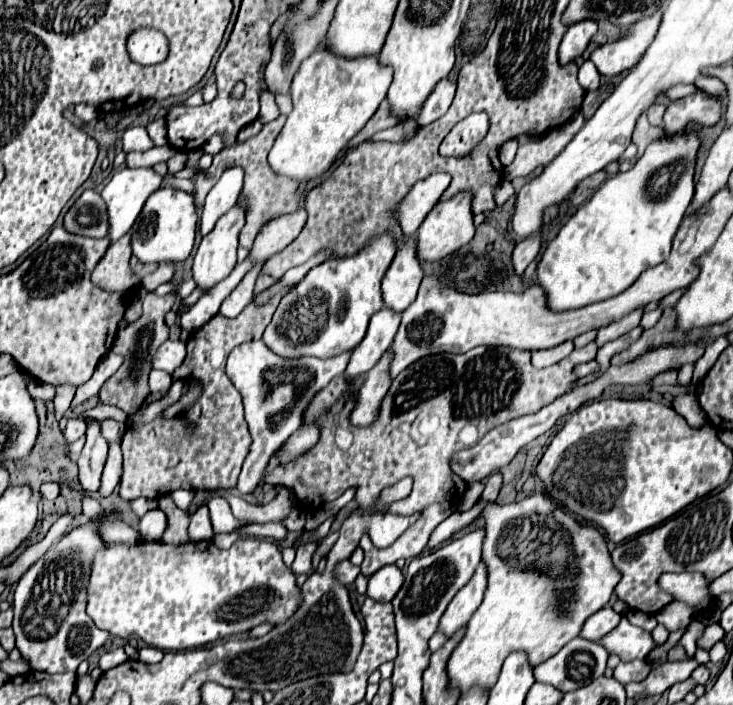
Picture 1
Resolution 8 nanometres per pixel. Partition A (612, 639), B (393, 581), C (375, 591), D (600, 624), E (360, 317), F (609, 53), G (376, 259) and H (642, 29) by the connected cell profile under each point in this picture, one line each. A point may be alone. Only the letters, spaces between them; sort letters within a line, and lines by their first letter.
A
B C
D
E G
F H

